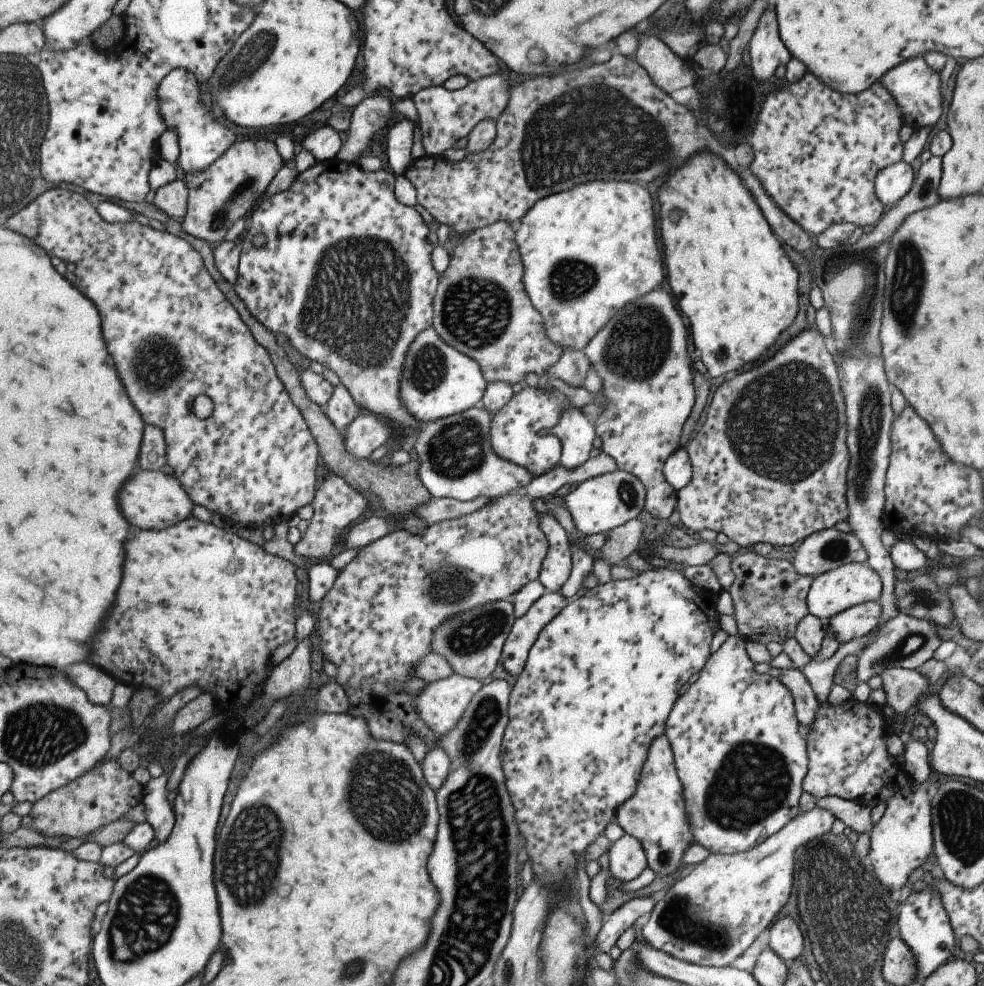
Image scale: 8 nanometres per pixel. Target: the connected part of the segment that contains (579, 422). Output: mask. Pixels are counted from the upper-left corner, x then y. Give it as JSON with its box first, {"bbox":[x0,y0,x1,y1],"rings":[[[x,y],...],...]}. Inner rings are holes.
{"bbox":[539,409,595,470],"rings":[[[579,409],[565,410],[557,424],[549,430],[539,429],[541,434],[553,434],[561,442],[558,465],[565,470],[579,468],[583,462],[589,459],[589,452],[593,448],[595,438],[595,420],[589,421],[581,414]]]}

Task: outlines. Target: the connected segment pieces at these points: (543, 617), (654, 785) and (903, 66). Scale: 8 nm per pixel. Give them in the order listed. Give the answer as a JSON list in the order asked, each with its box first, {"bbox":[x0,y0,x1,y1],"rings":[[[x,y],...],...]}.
[{"bbox":[501,591,569,676],"rings":[[[546,591],[520,618],[514,620],[506,644],[503,644],[501,666],[507,673],[519,676],[539,632],[567,606],[568,602],[569,600],[559,591]]]},{"bbox":[615,734,694,877],"rings":[[[659,734],[647,748],[647,756],[643,760],[643,766],[639,770],[638,783],[636,784],[635,792],[620,804],[615,811],[615,822],[621,827],[624,834],[631,835],[641,844],[643,853],[646,857],[647,867],[654,873],[655,876],[667,877],[673,876],[681,867],[681,857],[683,852],[694,842],[690,824],[686,817],[682,786],[677,778],[674,768],[674,759],[669,747],[669,740],[666,734]]]},{"bbox":[880,56,942,130],"rings":[[[921,56],[903,60],[894,68],[887,70],[880,79],[881,86],[891,94],[893,102],[899,108],[902,124],[914,130],[921,127],[933,127],[942,112],[941,83],[939,72],[933,72]]]}]

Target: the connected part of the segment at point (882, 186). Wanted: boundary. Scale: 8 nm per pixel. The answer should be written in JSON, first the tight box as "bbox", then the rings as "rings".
{"bbox":[875,160,913,208],"rings":[[[903,160],[889,164],[875,174],[875,196],[885,208],[891,207],[899,198],[907,194],[913,181],[911,166]]]}

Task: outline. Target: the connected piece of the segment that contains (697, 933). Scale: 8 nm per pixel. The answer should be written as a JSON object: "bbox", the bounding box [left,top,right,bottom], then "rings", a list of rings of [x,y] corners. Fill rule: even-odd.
{"bbox":[641,807,834,966],"rings":[[[814,807],[811,811],[791,819],[783,828],[754,848],[733,855],[709,854],[688,876],[677,878],[665,892],[663,899],[655,904],[647,924],[641,930],[645,942],[672,958],[693,965],[730,966],[765,928],[775,922],[775,917],[787,902],[793,886],[795,848],[828,833],[834,819],[834,815],[829,811]]]}

